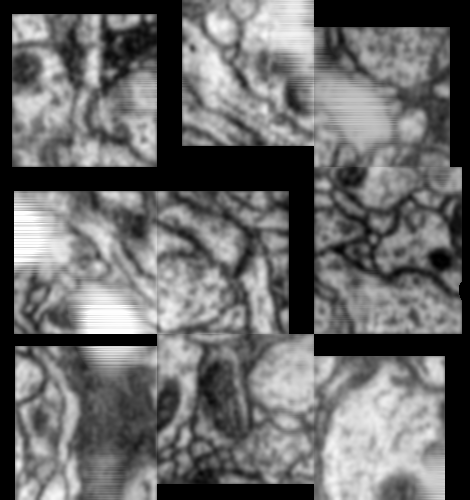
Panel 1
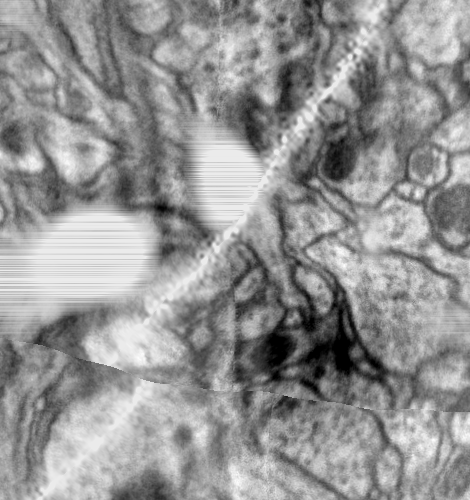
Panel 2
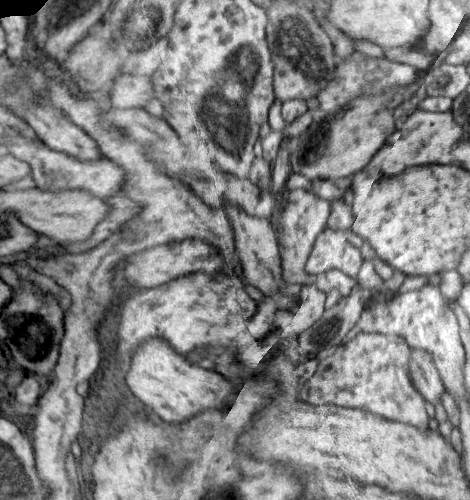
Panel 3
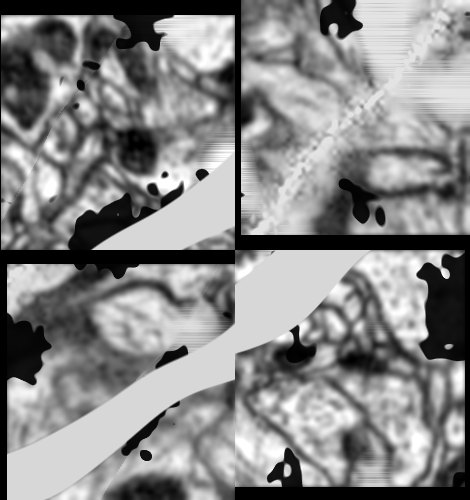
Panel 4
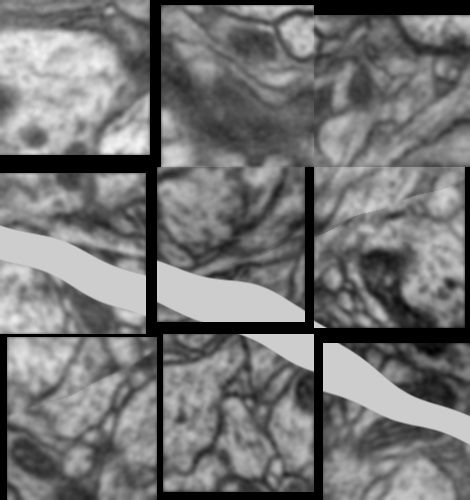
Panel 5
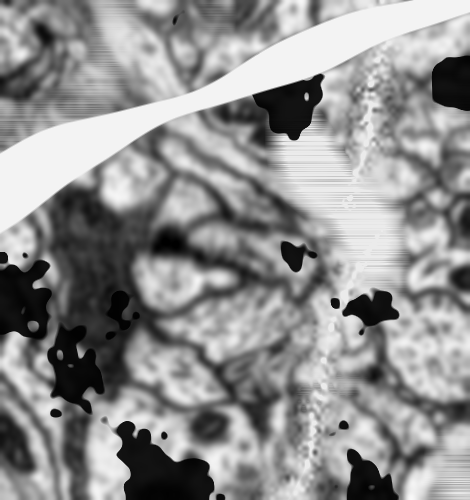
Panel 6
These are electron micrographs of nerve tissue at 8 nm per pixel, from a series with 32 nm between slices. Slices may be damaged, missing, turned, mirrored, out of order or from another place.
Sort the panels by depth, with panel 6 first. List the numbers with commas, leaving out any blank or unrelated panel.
6, 1, 5, 2, 3, 4

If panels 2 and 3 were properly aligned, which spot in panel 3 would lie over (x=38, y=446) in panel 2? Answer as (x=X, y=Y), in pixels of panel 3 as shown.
(x=89, y=492)

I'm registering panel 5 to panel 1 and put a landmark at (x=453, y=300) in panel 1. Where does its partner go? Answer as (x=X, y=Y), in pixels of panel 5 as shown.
(x=190, y=457)

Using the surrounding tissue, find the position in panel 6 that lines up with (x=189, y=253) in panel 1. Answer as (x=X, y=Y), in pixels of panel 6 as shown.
(x=237, y=286)

